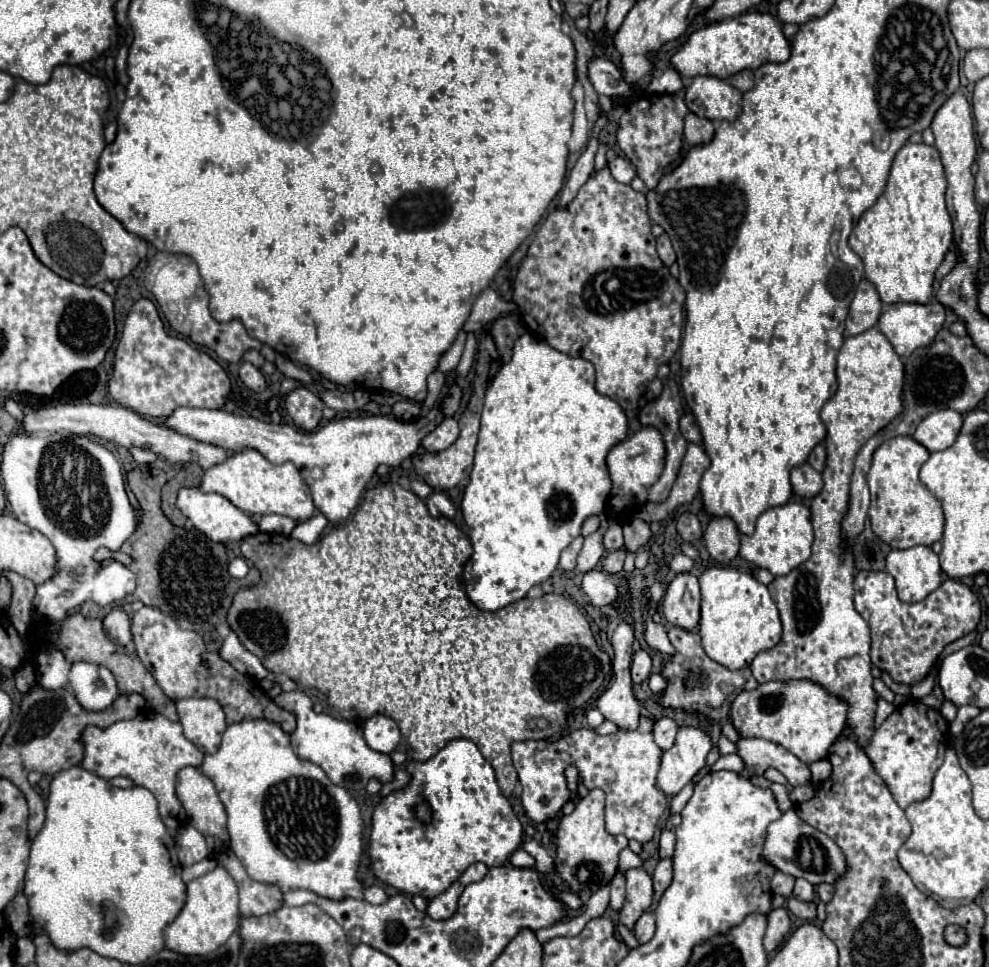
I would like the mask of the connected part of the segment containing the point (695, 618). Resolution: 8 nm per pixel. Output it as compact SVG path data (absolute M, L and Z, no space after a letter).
M678 573L662 599L662 613L668 623L682 629L696 629L700 621L700 587L692 573Z

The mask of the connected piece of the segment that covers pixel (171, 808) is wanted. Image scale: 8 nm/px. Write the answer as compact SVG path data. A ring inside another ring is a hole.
M142 711L142 715L130 721L118 721L108 729L86 727L82 741L86 745L84 761L82 761L86 771L104 779L128 777L134 781L134 785L152 791L160 807L160 817L166 823L166 827L172 831L180 829L188 821L186 813L182 811L184 807L176 797L174 781L176 781L176 773L182 767L188 765L200 767L204 755L196 749L192 741L184 737L182 725L178 721L170 721L164 715L158 715L154 711Z

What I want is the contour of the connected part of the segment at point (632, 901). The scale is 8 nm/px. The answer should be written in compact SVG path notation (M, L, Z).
M644 869L626 871L626 903L620 909L620 923L634 929L640 915L652 905L652 879Z

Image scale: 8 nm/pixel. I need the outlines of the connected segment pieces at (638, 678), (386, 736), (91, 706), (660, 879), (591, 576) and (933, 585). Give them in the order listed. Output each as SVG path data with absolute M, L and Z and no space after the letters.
M638 649L634 653L634 659L632 659L632 681L634 683L644 683L648 677L650 677L650 669L652 669L652 659L648 655L648 651L644 649Z
M374 715L364 721L364 739L374 751L392 753L400 743L400 729L390 717Z
M92 663L72 665L70 687L74 689L78 703L86 711L102 711L118 697L114 675L106 667Z
M660 859L654 869L654 897L660 899L672 881L672 859Z
M592 569L590 573L584 575L582 591L590 597L592 605L596 605L596 607L612 605L620 597L620 591L614 585L612 575L608 575L604 571L598 571L598 569Z
M924 545L892 549L886 557L886 571L896 579L898 597L906 603L922 601L942 583L938 555Z

